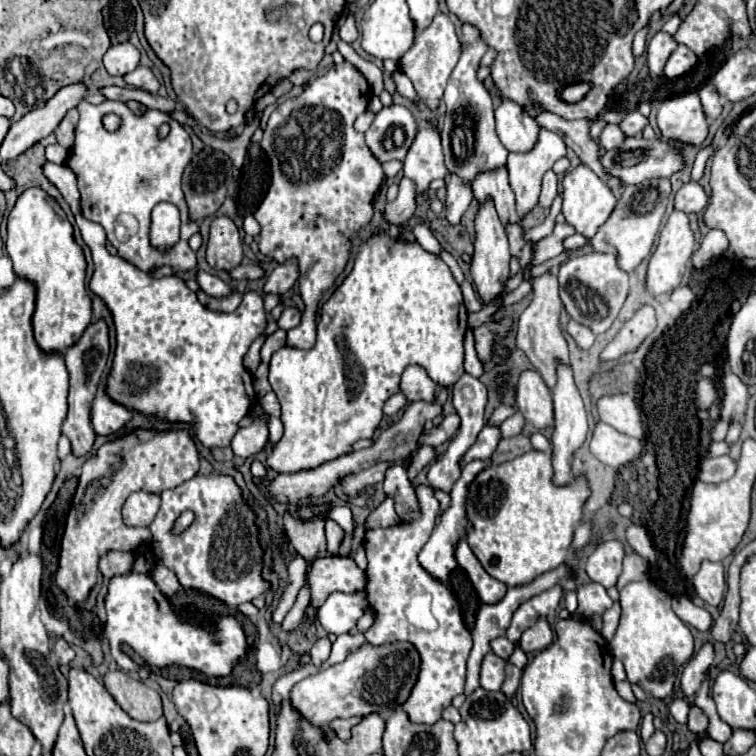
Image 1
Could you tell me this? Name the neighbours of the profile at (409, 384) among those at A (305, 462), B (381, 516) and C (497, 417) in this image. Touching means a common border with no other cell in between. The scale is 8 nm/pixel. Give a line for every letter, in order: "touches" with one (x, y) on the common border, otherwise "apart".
A: touches (424, 371)
B: apart
C: apart

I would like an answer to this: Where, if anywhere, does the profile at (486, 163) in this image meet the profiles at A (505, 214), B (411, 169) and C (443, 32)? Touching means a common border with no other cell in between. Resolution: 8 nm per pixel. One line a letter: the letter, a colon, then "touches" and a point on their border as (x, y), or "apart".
A: touches (486, 171)
B: touches (443, 154)
C: touches (454, 67)

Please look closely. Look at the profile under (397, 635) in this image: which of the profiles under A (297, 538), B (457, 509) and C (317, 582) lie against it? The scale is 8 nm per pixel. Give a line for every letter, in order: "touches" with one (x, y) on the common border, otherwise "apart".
A: apart
B: touches (422, 566)
C: touches (366, 580)

